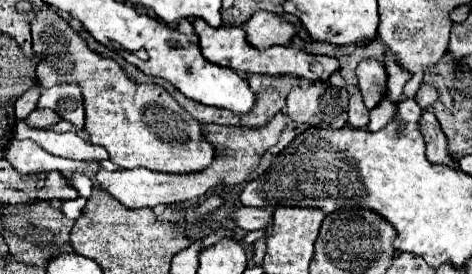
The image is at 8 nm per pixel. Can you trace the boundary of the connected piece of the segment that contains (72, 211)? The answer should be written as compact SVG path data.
M76 197L76 199L70 199L70 201L62 201L60 211L62 211L68 219L76 221L76 219L82 215L84 205L86 205L86 199L84 199L84 197Z

